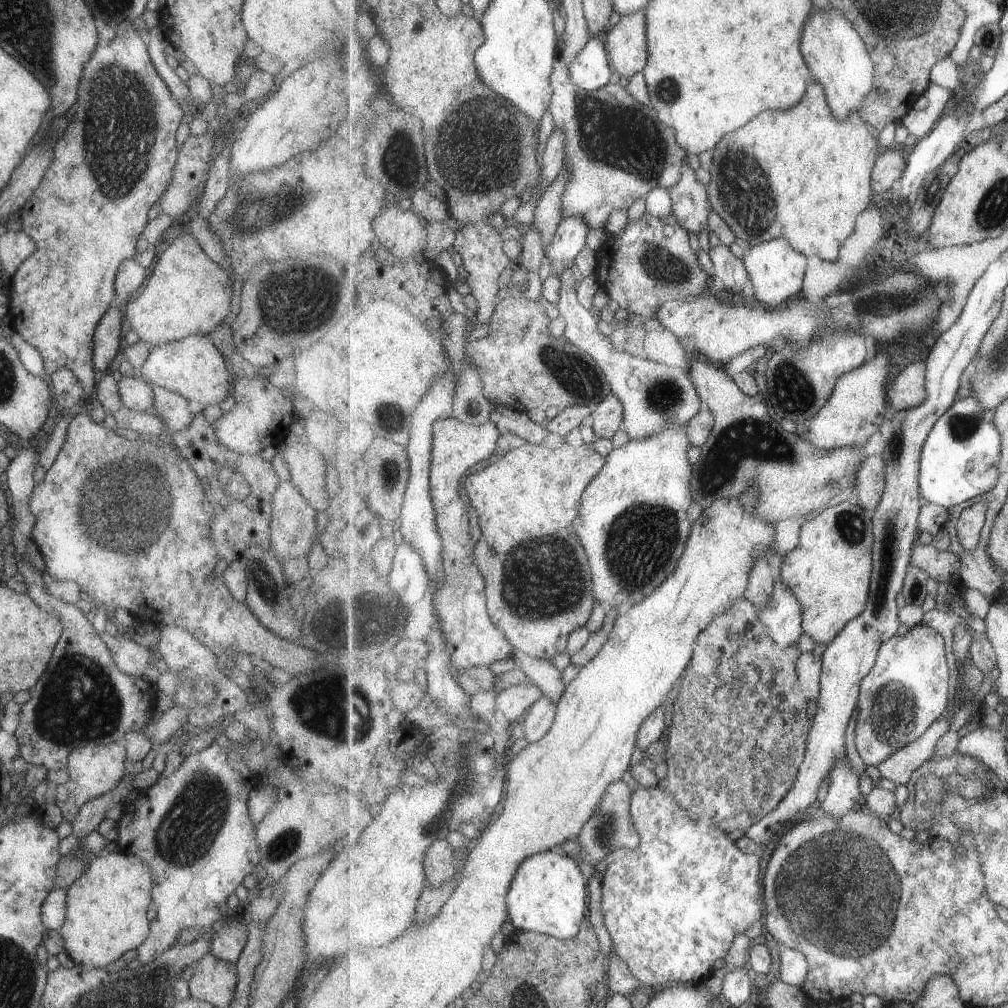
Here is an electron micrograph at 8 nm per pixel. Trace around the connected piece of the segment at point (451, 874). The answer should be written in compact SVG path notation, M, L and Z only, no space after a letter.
M446 839L436 840L429 848L425 859L427 883L441 887L456 876L456 852Z

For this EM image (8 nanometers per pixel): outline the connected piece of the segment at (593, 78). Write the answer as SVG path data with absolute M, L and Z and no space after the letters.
M604 36L592 37L570 66L572 81L591 92L609 84L613 71Z

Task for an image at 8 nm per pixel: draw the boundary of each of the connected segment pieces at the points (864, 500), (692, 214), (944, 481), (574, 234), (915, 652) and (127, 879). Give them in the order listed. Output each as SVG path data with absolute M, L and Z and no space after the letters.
M882 453L867 456L858 471L853 489L857 490L857 504L865 509L876 510L884 498L886 487L886 464Z
M687 157L682 162L682 175L677 184L674 184L670 190L671 198L673 199L673 210L675 216L680 220L680 223L689 232L701 232L701 230L707 230L707 222L709 222L709 210L712 209L711 204L707 204L709 201L708 186L704 185L696 174L696 170L693 170L687 162Z
M971 396L955 401L955 404L937 420L932 432L929 433L921 459L920 489L927 502L951 510L955 505L960 505L995 488L1000 477L1002 453L1002 434L994 423L995 413L996 409L986 409L977 397Z
M579 215L565 217L559 225L554 241L547 249L552 272L559 275L576 261L577 255L586 247L590 224Z
M920 622L904 635L884 642L874 669L864 678L854 730L855 746L865 765L877 766L915 742L947 710L951 702L955 665L947 658L945 638Z
M116 849L93 858L66 890L66 917L58 930L64 950L75 965L104 967L127 950L136 948L149 934L145 917L153 884L149 865L134 854Z

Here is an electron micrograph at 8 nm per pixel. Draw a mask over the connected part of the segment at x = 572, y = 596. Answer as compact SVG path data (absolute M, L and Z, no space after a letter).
M526 442L524 445L509 451L497 462L485 465L483 469L480 467L474 469L465 478L465 498L469 502L472 513L477 515L480 526L480 537L476 544L475 554L486 582L489 582L489 616L493 618L493 622L499 628L505 631L514 647L536 659L552 660L557 654L565 652L565 646L567 646L567 640L569 640L571 632L577 630L580 626L586 625L591 618L596 599L594 595L594 580L591 566L589 566L589 558L587 558L587 552L585 552L585 548L581 544L581 538L577 534L575 522L580 516L580 504L585 489L601 472L607 461L608 458L606 456L597 452L594 443L583 443L576 447L563 442L558 448L549 448L543 444L536 445Z

